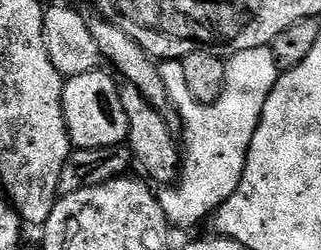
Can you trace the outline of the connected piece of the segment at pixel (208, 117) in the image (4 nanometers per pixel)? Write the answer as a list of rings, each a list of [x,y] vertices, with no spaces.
[[[272,47],[243,50],[239,54],[228,57],[225,66],[225,89],[220,98],[213,104],[201,104],[187,90],[187,78],[183,78],[183,66],[180,60],[166,60],[160,65],[163,86],[167,86],[170,105],[181,115],[181,124],[185,127],[185,144],[183,140],[183,163],[179,183],[176,186],[165,186],[160,189],[159,199],[163,206],[163,214],[174,229],[193,228],[201,219],[212,217],[243,179],[243,170],[247,162],[247,154],[251,146],[251,138],[255,138],[255,130],[261,121],[263,106],[277,85],[279,69],[275,62]]]

